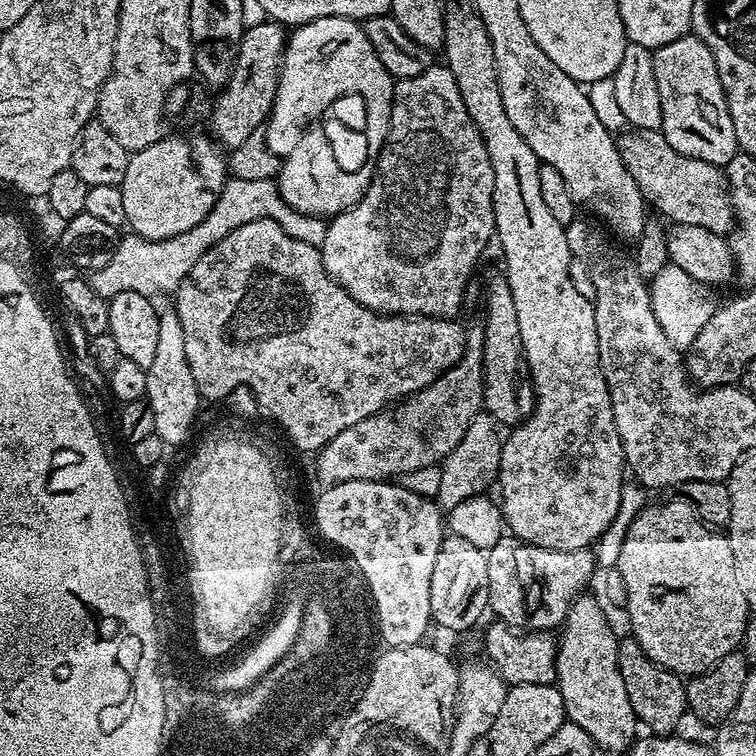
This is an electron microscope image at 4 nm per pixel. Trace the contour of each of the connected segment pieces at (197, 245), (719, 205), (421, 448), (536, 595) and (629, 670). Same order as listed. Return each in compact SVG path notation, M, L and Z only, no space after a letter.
M229 178L224 184L224 189L214 206L214 210L210 210L210 214L206 214L206 218L201 224L169 240L147 240L135 234L127 234L128 236L121 235L116 246L116 253L110 265L110 270L91 273L87 277L88 284L94 286L94 290L98 290L98 294L102 294L106 298L117 296L126 290L134 290L138 294L153 298L159 297L159 292L175 293L180 283L186 278L186 274L190 274L194 262L198 262L198 258L202 258L202 254L206 250L210 250L219 240L226 238L226 234L230 234L230 230L238 230L238 226L242 226L246 222L254 222L258 218L270 218L274 222L278 222L278 226L282 226L282 230L286 230L286 234L290 234L290 238L298 238L298 242L310 242L310 246L314 246L315 248L320 248L322 242L326 242L328 220L319 216L307 216L291 208L280 197L280 189L276 180Z
M638 128L635 130L624 130L628 132L619 133L618 143L620 146L620 157L622 158L622 162L626 166L626 170L630 170L630 174L634 178L634 182L638 182L638 190L641 194L643 194L645 201L649 205L652 204L657 213L665 221L671 222L672 224L685 224L686 226L706 226L706 230L710 230L711 232L719 232L721 234L731 233L734 227L734 213L732 211L732 198L728 194L728 182L725 176L725 173L721 171L719 167L715 164L711 164L710 162L698 162L698 158L686 158L686 154L678 154L678 150L674 150L674 146L670 146L670 142L666 142L666 138L664 137L664 133L654 129L654 128Z
M469 327L467 333L464 357L434 383L391 410L377 412L362 422L354 422L354 426L346 426L338 438L315 453L316 476L321 485L331 486L351 480L392 482L404 478L400 476L407 472L416 472L442 461L458 446L470 425L470 418L484 406L484 329Z
M537 548L531 554L536 569L530 572L531 584L526 606L529 608L527 627L532 630L556 630L563 625L572 601L585 591L596 572L596 556L592 548L551 552Z
M631 638L621 639L616 645L618 654L618 670L622 674L622 682L626 682L626 698L630 698L630 706L634 710L637 721L649 728L649 733L667 736L677 731L676 727L683 722L688 712L688 689L685 681L675 672L666 670L656 664Z

